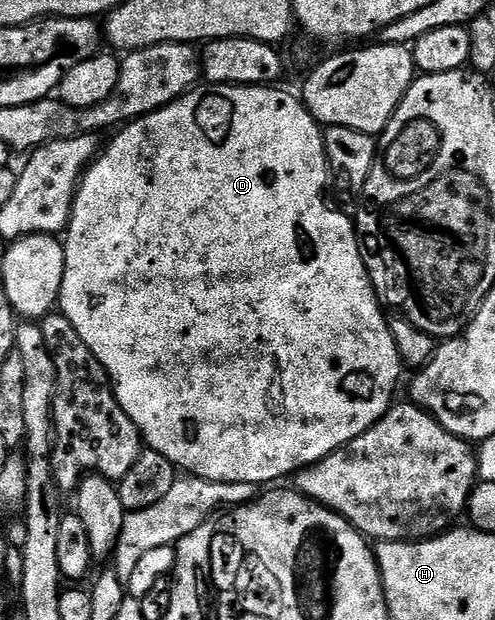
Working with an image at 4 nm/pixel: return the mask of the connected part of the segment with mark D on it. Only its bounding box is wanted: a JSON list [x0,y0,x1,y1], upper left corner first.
[60,83,404,486]

